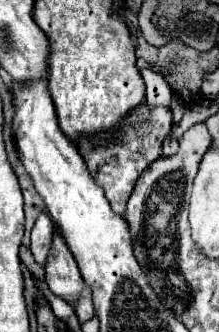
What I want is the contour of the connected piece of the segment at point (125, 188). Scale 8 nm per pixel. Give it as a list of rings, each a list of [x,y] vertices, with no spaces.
[[[146,101],[140,103],[140,107],[132,109],[118,125],[116,129],[108,129],[106,133],[96,133],[88,137],[78,137],[76,147],[86,161],[88,173],[92,179],[104,189],[106,199],[110,201],[112,209],[118,215],[124,215],[126,201],[134,189],[136,179],[140,173],[158,157],[162,157],[162,141],[170,133],[172,127],[172,113],[168,107],[148,107]]]

